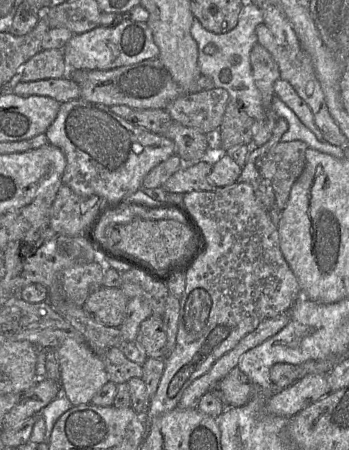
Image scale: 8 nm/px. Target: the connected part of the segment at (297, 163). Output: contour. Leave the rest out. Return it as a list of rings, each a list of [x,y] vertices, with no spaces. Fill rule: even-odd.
[[[300,140],[279,142],[256,160],[259,173],[273,187],[279,211],[287,205],[291,187],[305,167],[307,148]]]

